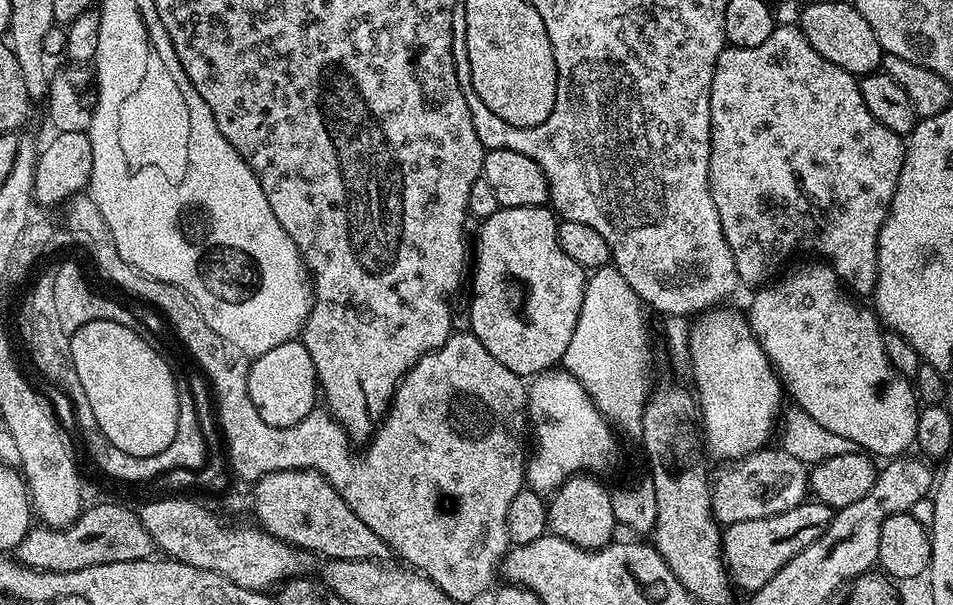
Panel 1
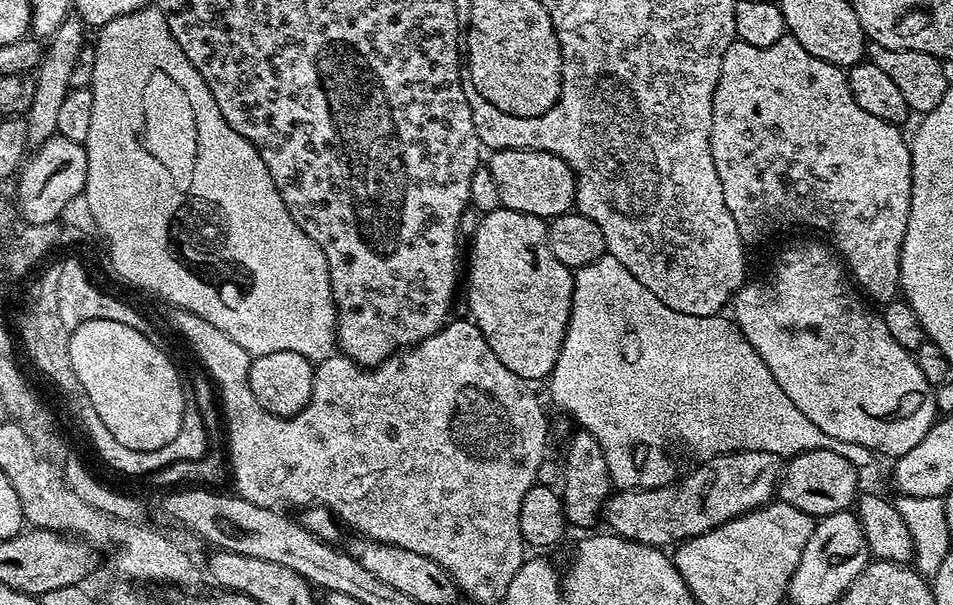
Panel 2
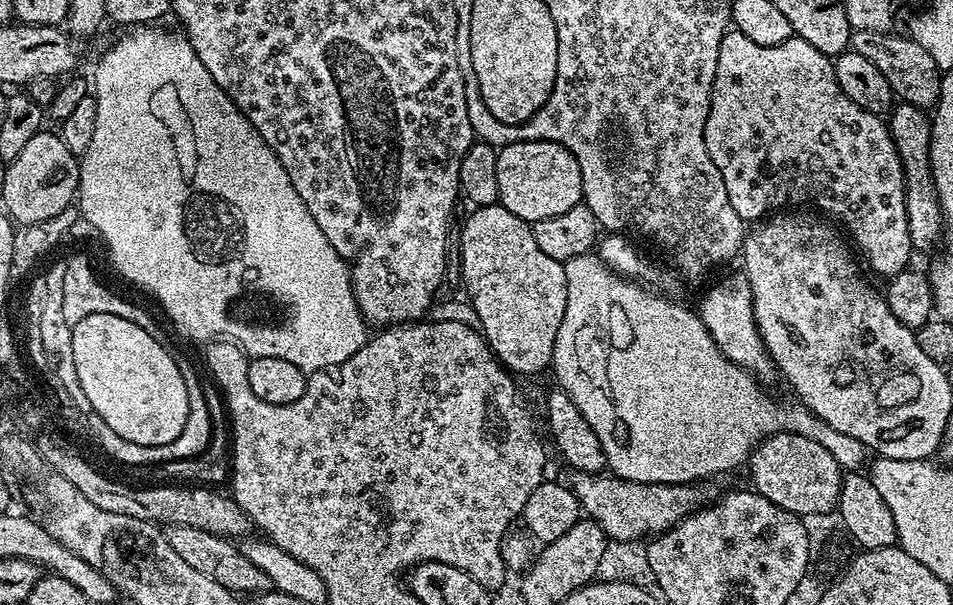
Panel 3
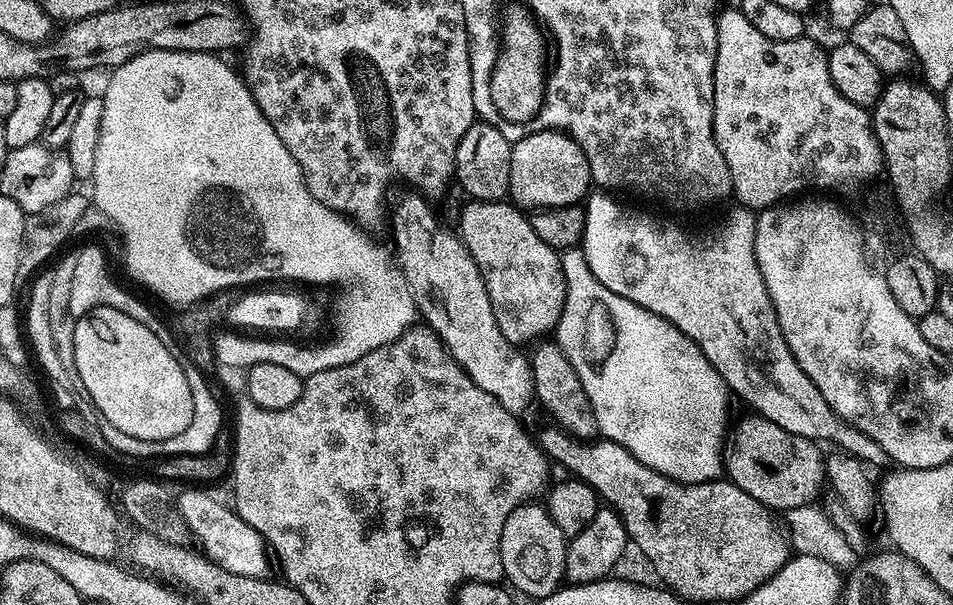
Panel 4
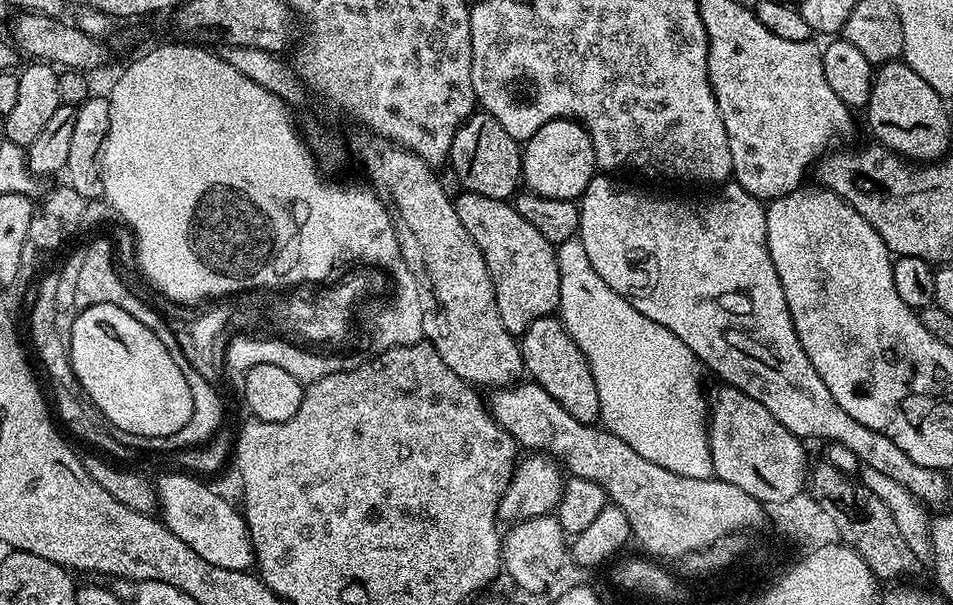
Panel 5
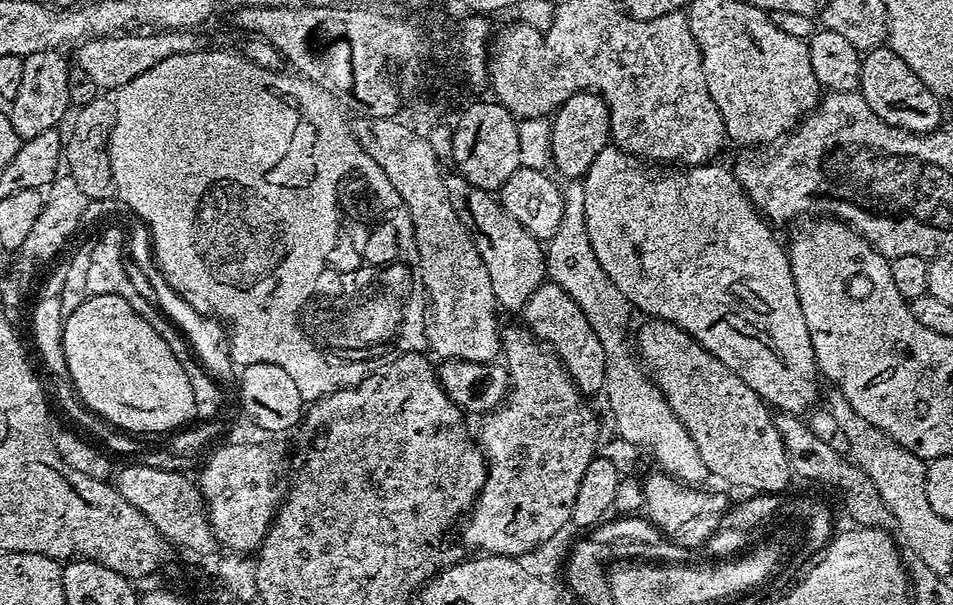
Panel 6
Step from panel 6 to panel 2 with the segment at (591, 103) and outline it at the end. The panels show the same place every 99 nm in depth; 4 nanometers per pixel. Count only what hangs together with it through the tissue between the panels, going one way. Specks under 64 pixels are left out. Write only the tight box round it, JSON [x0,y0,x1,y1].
[486,148,576,218]

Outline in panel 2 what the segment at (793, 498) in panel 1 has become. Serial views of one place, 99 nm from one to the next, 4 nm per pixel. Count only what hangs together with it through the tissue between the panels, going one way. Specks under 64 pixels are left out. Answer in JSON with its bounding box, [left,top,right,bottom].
[602,451,783,548]

